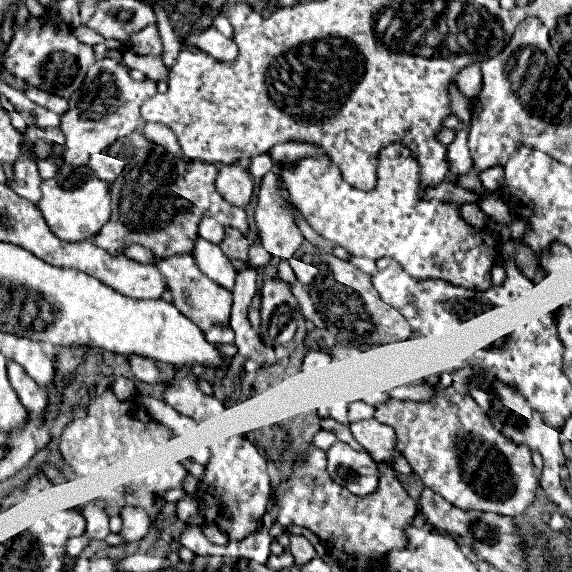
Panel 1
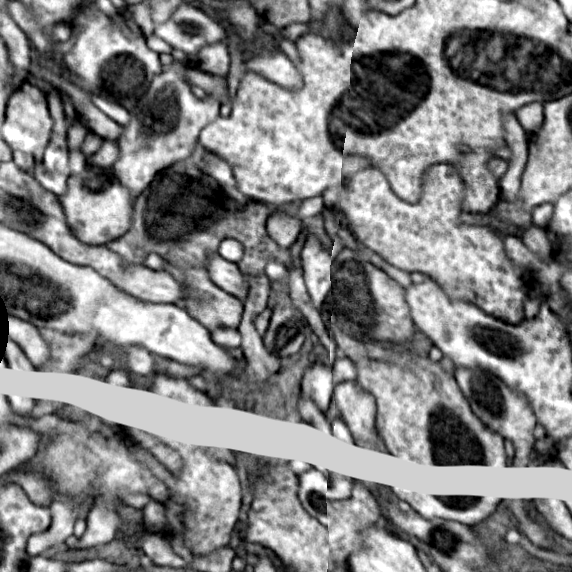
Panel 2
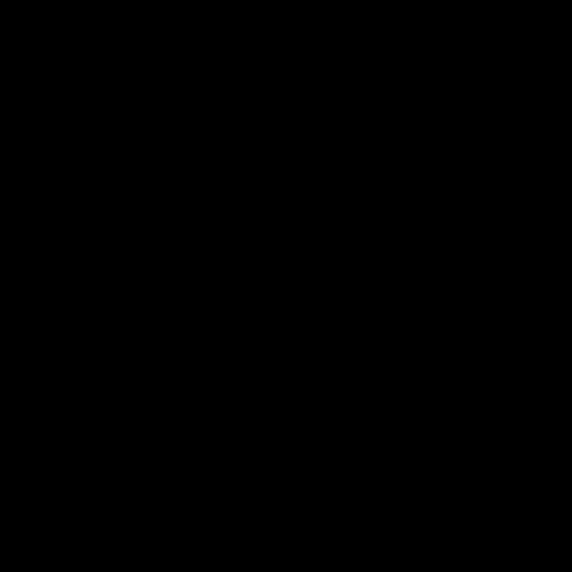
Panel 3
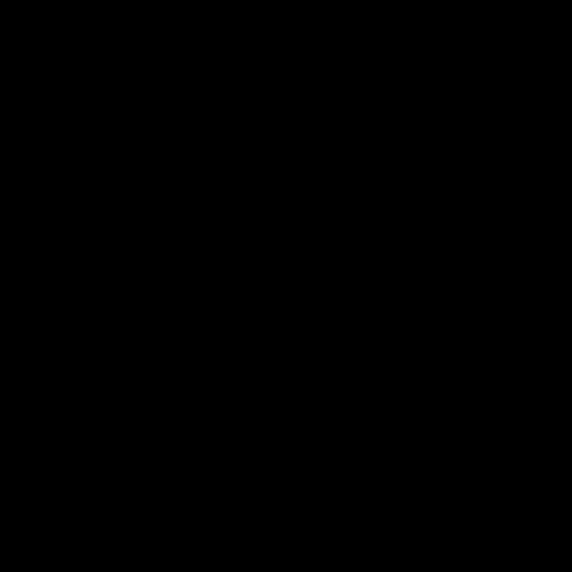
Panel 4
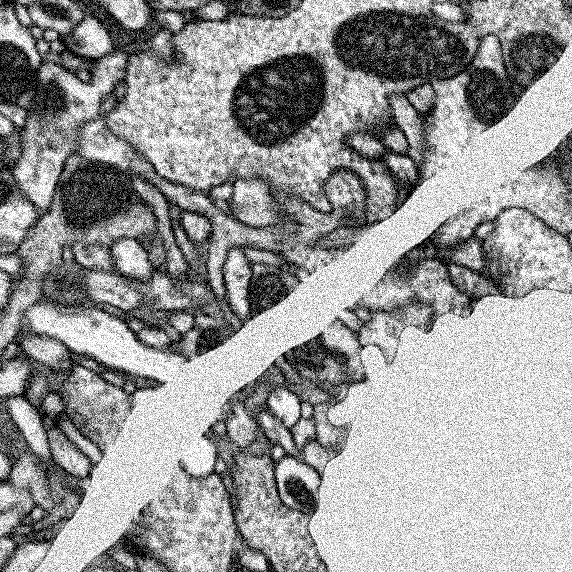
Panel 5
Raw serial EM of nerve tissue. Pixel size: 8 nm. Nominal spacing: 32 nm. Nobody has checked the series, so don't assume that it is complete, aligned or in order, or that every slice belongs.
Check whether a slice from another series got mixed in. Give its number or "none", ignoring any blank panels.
none

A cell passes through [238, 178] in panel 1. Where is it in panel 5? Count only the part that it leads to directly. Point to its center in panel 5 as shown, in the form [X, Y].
[199, 230]

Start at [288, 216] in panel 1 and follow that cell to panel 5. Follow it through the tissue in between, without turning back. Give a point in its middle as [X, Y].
[238, 272]

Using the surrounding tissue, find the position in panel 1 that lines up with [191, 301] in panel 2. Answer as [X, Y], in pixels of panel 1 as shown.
[179, 294]

